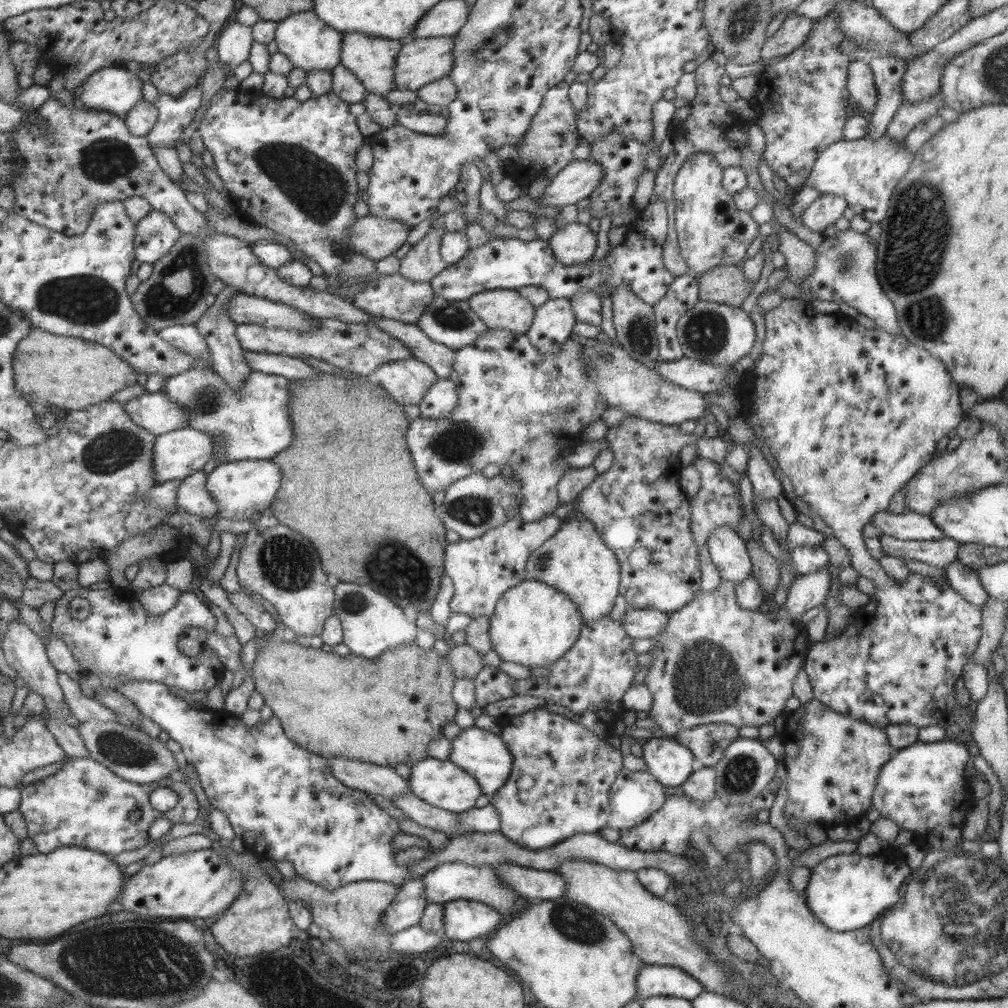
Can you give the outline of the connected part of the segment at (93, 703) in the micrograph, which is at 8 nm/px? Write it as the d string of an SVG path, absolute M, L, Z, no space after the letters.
M58 673L58 684L62 690L62 695L64 696L70 714L78 721L85 722L91 719L98 720L101 723L109 722L109 720L116 721L116 714L112 710L105 708L93 697L85 697L79 682L69 678L67 674Z

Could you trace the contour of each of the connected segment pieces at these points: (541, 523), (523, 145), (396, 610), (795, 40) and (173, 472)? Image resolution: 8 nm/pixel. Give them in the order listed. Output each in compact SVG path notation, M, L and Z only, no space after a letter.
M552 514L536 522L523 522L516 515L478 538L446 543L444 573L452 580L454 590L448 604L450 611L468 614L473 619L493 614L495 603L501 594L525 579L525 562L529 554L539 548L544 540L555 535L561 522Z
M562 81L549 88L543 95L539 110L531 118L529 128L515 145L518 161L515 161L515 158L503 161L505 176L511 177L519 184L520 195L527 194L529 184L538 176L543 176L548 183L559 170L574 160L572 151L577 144L583 142L577 132L575 119L576 113L568 99L567 82Z
M333 581L334 615L341 621L342 643L351 654L374 659L386 650L393 650L402 644L413 644L417 626L409 622L403 609L383 594L371 590L365 584Z
M789 13L779 29L775 30L770 38L766 38L760 50L760 57L762 59L783 57L799 48L807 40L813 21L805 16Z
M189 426L156 435L150 458L150 468L152 468L154 480L159 483L168 480L181 480L192 472L201 471L203 464L207 464L207 461L213 458L213 445L210 436L204 432L193 430Z

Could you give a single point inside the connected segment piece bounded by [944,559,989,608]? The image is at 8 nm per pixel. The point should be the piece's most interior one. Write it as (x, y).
(965, 581)

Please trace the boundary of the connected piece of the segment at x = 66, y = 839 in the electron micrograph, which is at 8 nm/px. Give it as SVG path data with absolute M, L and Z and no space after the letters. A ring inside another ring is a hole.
M65 756L63 766L54 774L22 785L18 811L25 819L28 838L39 853L45 854L64 846L78 846L113 856L146 844L147 829L156 818L165 817L174 824L193 823L199 807L189 785L181 781L174 782L169 777L163 777L156 782L139 785L119 778L92 758ZM155 787L170 788L176 792L179 804L165 812L151 808L148 796ZM130 810L141 810L141 816L135 823L127 819Z

